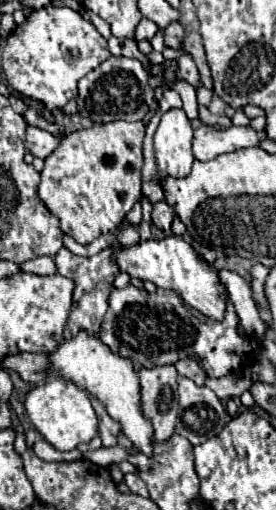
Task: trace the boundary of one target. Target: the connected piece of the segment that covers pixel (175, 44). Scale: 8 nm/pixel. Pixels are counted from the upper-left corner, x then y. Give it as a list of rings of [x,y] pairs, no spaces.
[[[174,21],[170,23],[164,31],[164,45],[166,47],[172,47],[172,49],[182,49],[182,43],[184,43],[184,27],[180,25],[180,21]]]

